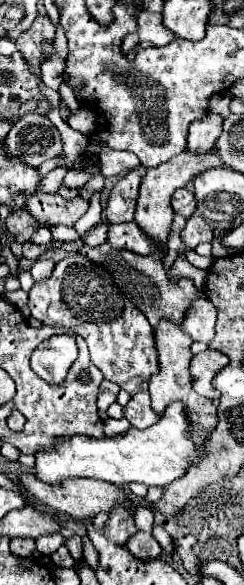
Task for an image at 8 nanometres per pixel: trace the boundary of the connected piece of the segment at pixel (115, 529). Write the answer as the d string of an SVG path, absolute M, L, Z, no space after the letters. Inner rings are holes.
M118 507L118 511L110 513L110 519L106 523L106 537L110 541L114 541L116 545L124 545L136 531L138 527L134 525L134 517L128 511L122 511L122 507Z

